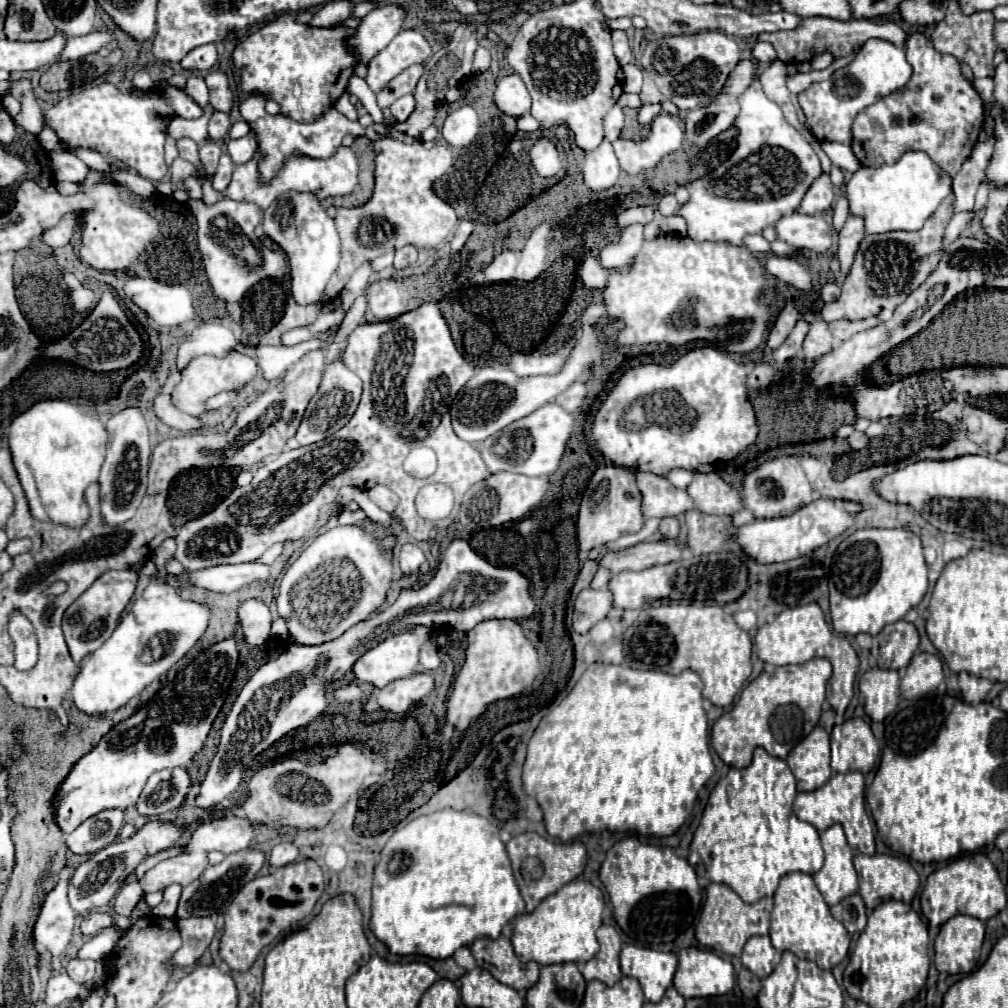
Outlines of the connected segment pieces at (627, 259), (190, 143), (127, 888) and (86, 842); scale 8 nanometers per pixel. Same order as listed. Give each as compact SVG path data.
M632 224L628 226L618 244L616 246L606 246L602 252L600 252L600 262L604 268L608 270L616 270L616 268L624 268L624 266L630 266L634 264L634 258L644 242L644 226L642 224Z
M180 138L178 140L178 152L184 160L190 160L192 164L198 164L198 144L190 138Z
M138 882L124 884L122 890L118 892L116 900L114 900L114 910L116 910L116 914L130 914L132 908L138 904L140 896L142 896L142 890L140 890L140 884L138 884Z
M102 810L82 822L74 832L66 836L66 846L74 854L92 854L114 842L122 828L122 810Z

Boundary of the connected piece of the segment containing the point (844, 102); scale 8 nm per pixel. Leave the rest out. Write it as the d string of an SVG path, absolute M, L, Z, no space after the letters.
M868 40L862 44L862 48L856 52L854 60L836 70L828 80L814 82L808 90L798 94L798 102L804 110L806 124L814 138L818 142L840 142L850 144L852 142L852 122L858 112L862 112L866 106L874 104L882 96L892 94L894 90L902 88L912 76L912 66L906 62L904 47L896 46L888 40Z

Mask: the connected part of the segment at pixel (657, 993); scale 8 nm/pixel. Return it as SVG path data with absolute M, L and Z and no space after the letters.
M624 944L620 952L622 974L636 978L650 1002L658 1002L664 996L672 984L676 966L678 958L674 952L656 952L632 944Z

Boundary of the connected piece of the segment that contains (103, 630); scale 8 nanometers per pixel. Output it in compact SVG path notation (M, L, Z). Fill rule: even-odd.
M108 570L64 612L62 630L64 630L68 650L72 654L72 660L76 664L80 664L84 656L88 656L98 646L102 646L104 640L110 638L110 634L116 630L118 618L134 594L136 580L138 580L138 574L134 570Z

